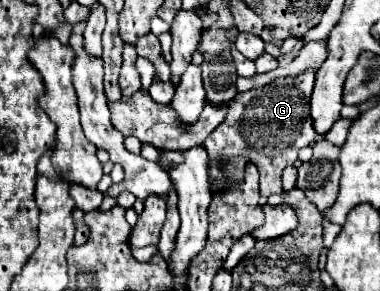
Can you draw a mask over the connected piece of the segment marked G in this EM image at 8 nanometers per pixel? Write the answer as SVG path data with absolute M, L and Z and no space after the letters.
M306 68L298 76L278 78L262 88L254 88L236 94L236 100L228 104L226 120L214 128L214 132L204 142L210 156L210 178L222 178L220 160L226 162L234 156L246 156L260 172L260 194L272 196L282 194L282 170L298 160L298 150L310 146L316 138L312 120L308 116L308 100L312 94L314 78L318 68Z

